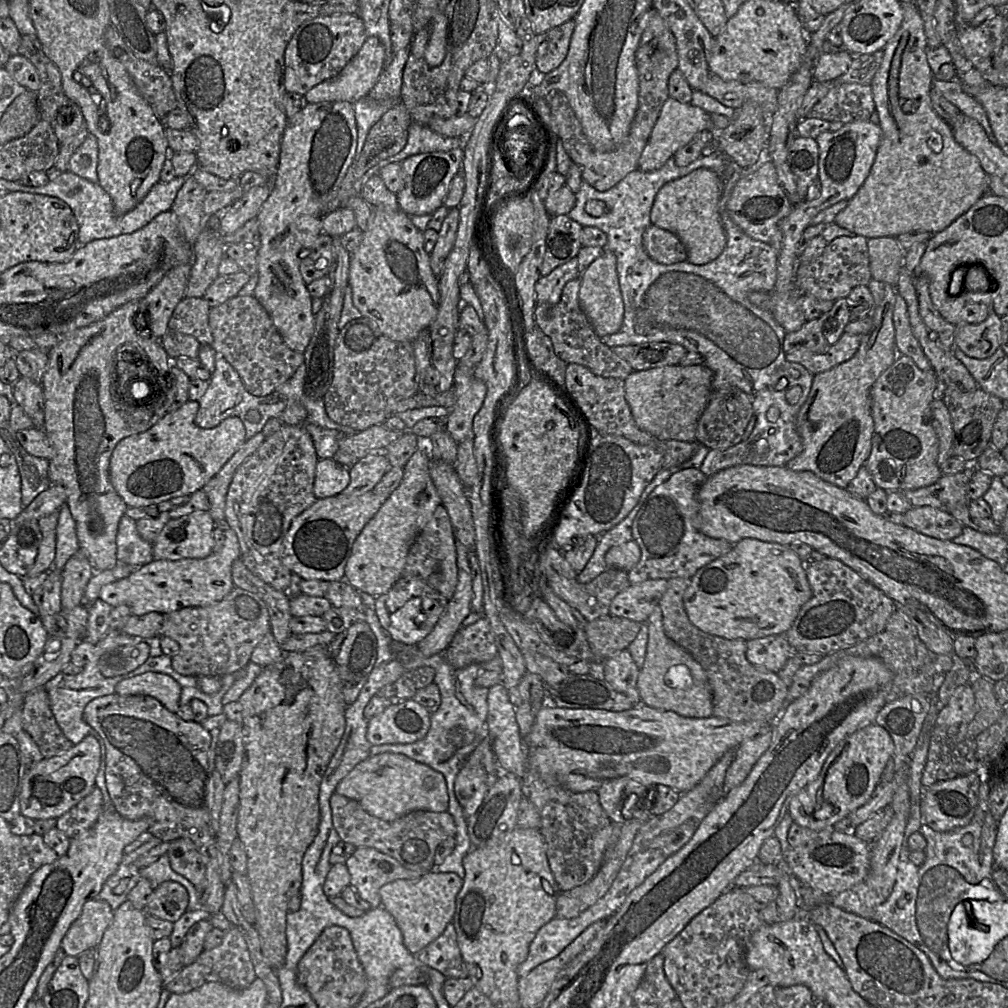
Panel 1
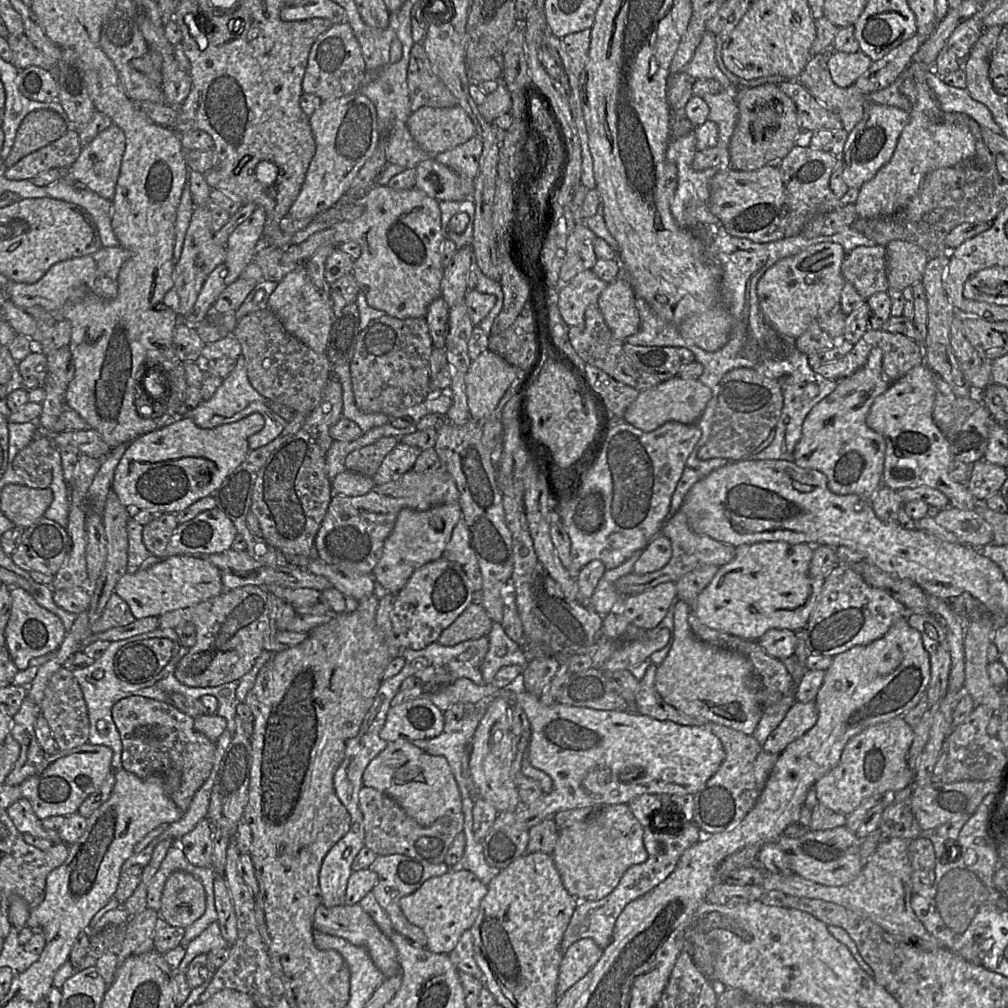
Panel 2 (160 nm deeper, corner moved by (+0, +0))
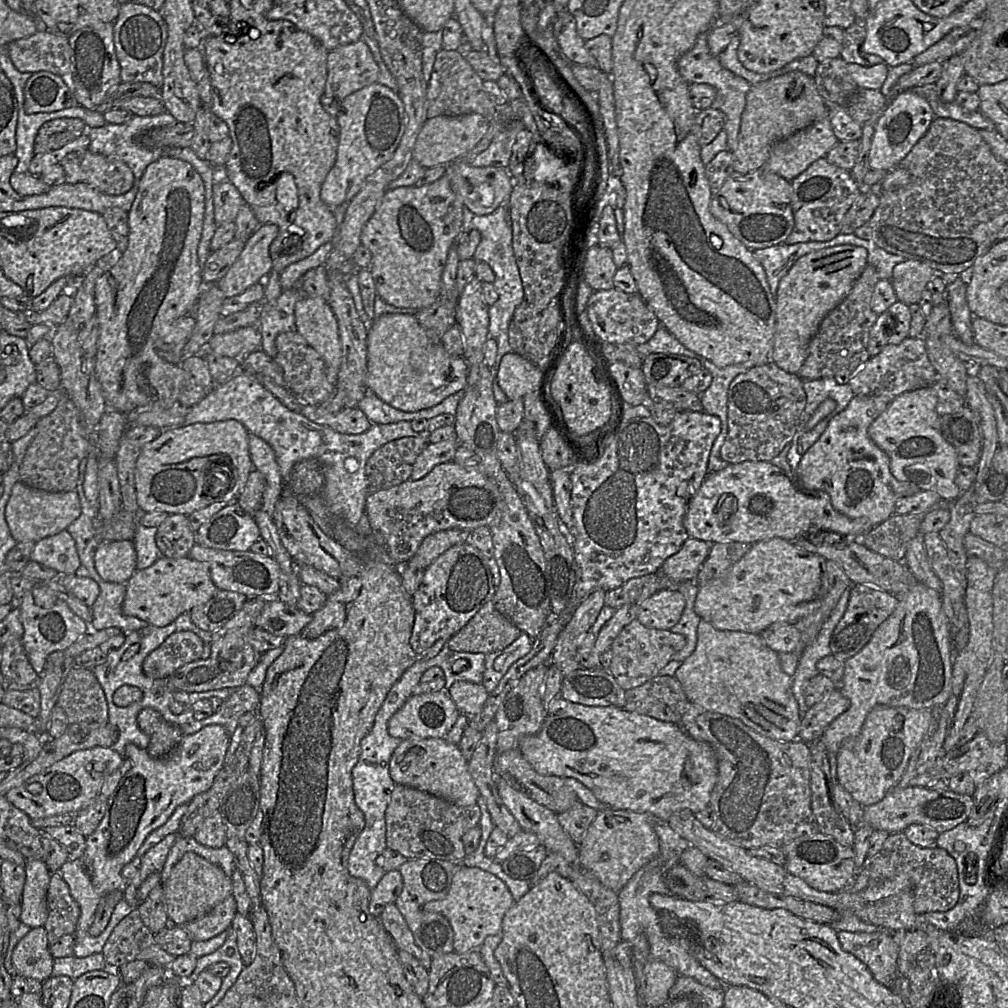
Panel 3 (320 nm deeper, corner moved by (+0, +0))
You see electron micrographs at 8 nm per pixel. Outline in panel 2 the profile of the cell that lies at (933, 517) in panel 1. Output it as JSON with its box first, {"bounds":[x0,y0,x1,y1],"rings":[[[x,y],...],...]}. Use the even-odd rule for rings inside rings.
{"bounds":[933,506,993,546],"rings":[[[948,506],[933,511],[939,525],[954,533],[962,544],[984,546],[993,542],[993,527],[974,510],[960,510]]]}

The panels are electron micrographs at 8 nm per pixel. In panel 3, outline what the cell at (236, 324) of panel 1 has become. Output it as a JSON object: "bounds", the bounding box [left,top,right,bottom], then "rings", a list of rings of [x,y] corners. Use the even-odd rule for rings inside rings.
{"bounds":[274,331,334,405],"rings":[[[296,331],[280,333],[275,339],[275,346],[277,354],[274,360],[283,370],[285,388],[298,400],[310,405],[319,405],[333,393],[334,387],[327,379],[324,360],[301,335]]]}

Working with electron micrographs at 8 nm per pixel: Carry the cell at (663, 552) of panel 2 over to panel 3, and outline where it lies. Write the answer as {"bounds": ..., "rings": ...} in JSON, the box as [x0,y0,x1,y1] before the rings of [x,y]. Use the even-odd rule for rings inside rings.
{"bounds":[660,537,712,583],"rings":[[[689,537],[677,553],[664,561],[660,573],[676,583],[694,582],[712,544]]]}

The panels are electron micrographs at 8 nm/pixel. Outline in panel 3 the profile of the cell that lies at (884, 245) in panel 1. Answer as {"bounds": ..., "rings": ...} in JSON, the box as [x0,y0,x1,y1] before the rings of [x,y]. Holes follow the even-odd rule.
{"bounds":[892,259,938,305],"rings":[[[906,259],[893,268],[892,285],[898,301],[918,305],[928,283],[938,275],[936,269],[922,261]]]}

